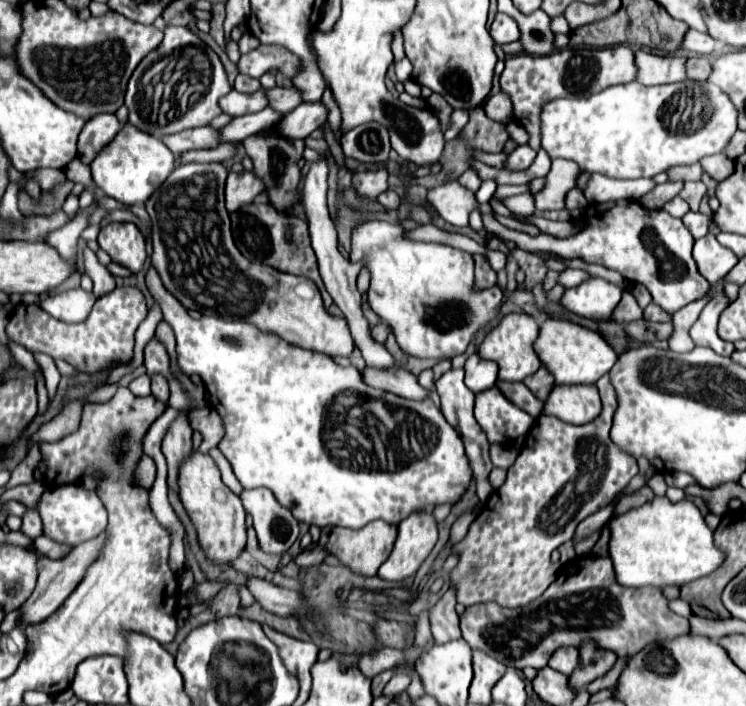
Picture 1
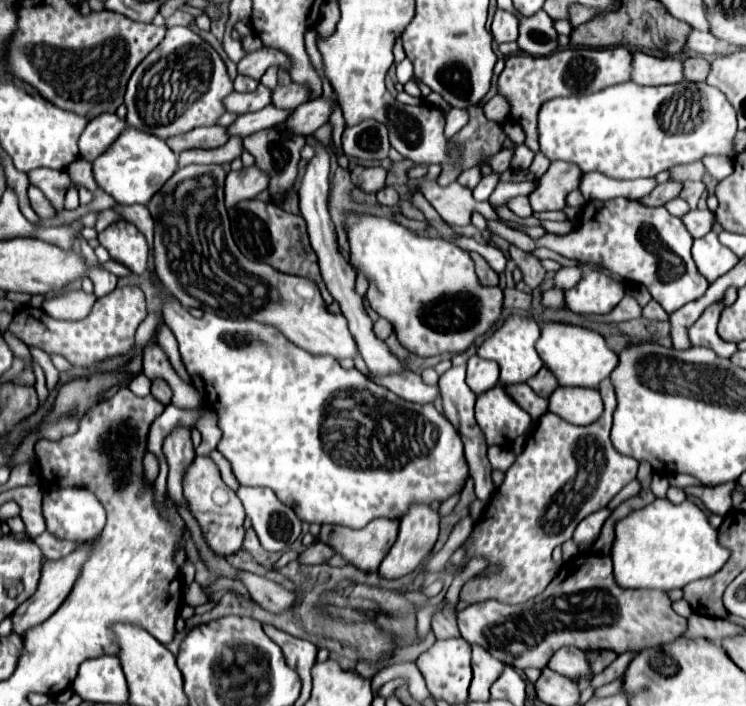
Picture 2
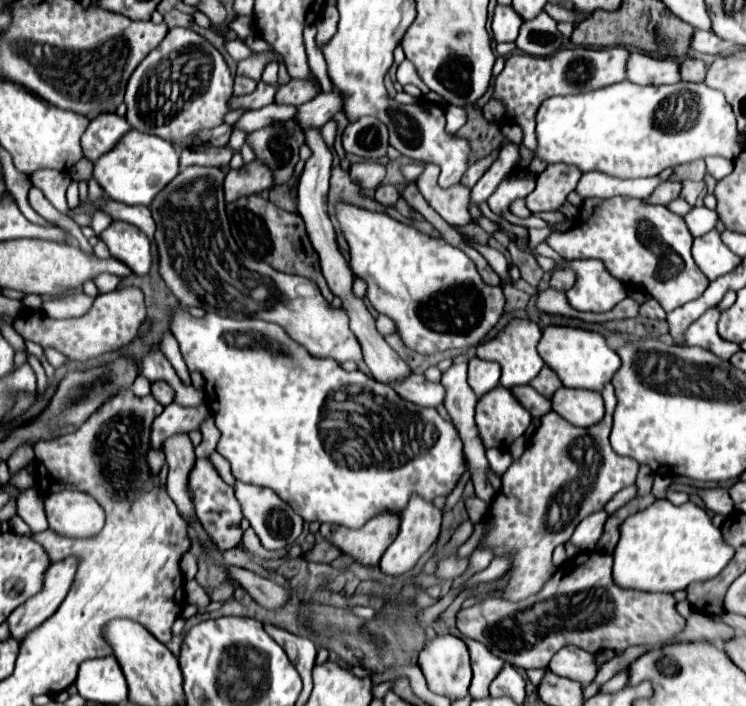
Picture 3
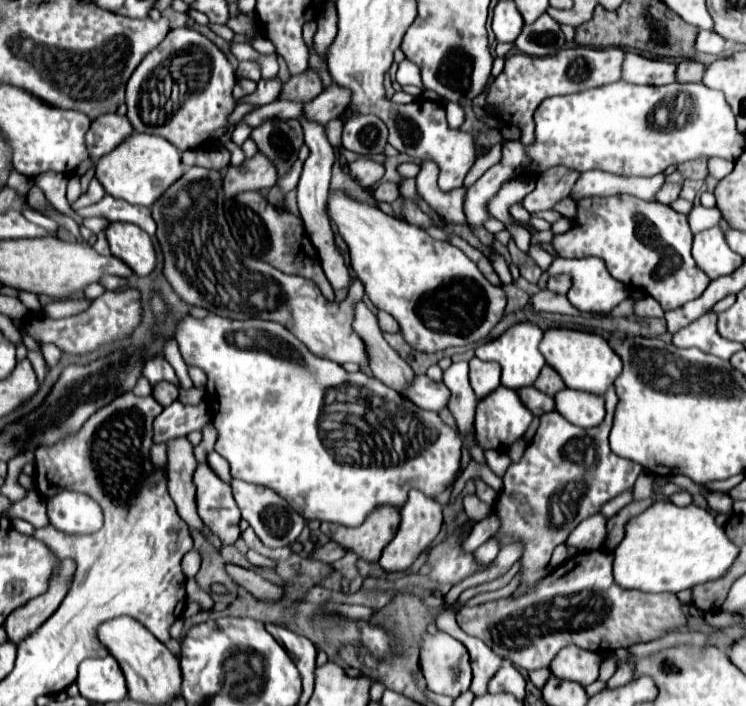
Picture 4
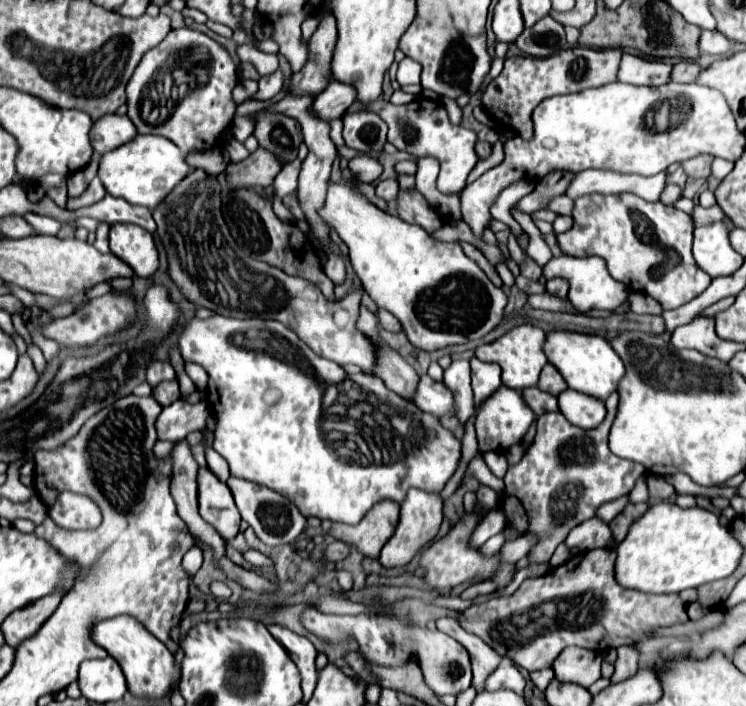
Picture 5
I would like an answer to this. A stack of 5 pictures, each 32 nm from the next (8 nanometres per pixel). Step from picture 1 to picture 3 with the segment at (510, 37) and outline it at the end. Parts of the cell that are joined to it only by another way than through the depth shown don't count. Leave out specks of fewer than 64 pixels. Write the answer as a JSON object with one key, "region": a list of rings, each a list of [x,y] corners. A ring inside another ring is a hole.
{"region":[[[502,4],[496,6],[492,18],[492,32],[496,42],[514,42],[518,38],[520,24],[522,20],[512,6],[502,6]]]}

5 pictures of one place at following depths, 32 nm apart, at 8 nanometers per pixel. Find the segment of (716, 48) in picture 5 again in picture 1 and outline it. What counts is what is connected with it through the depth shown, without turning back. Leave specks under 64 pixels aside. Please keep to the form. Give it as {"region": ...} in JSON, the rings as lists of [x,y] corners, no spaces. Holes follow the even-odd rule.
{"region":[[[688,30],[684,36],[682,48],[690,54],[714,54],[716,50],[716,40],[708,32],[698,32],[698,30]]]}

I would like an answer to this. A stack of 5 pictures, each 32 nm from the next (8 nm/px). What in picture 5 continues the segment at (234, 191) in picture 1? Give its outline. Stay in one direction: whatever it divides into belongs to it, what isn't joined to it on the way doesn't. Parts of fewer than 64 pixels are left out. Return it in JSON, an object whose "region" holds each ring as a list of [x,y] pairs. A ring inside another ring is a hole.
{"region":[[[258,146],[250,158],[242,162],[230,162],[226,168],[228,182],[232,188],[248,188],[248,186],[270,186],[274,176],[282,170],[280,158],[264,146]]]}

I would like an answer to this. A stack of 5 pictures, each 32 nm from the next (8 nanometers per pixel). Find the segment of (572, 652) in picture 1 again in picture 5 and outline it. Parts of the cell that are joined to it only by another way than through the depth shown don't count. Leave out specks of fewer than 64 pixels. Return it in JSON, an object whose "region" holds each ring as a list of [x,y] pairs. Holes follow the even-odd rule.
{"region":[[[564,648],[564,652],[556,658],[556,664],[552,668],[556,680],[588,688],[602,676],[600,664],[602,664],[600,652],[592,652],[586,648]]]}

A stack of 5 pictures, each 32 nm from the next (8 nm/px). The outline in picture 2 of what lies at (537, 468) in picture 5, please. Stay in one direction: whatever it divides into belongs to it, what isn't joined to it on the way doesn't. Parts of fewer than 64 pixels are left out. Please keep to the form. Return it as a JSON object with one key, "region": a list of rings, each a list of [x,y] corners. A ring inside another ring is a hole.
{"region":[[[604,380],[604,384],[600,386],[600,394],[602,394],[602,400],[604,400],[604,414],[602,414],[602,418],[596,422],[596,424],[590,424],[590,426],[574,426],[574,424],[570,424],[570,422],[566,422],[566,420],[562,420],[560,416],[556,416],[556,414],[552,414],[552,412],[546,412],[544,416],[540,416],[540,420],[538,420],[538,426],[536,426],[536,430],[534,430],[534,434],[530,436],[530,440],[526,442],[526,446],[524,446],[524,452],[516,458],[516,462],[506,470],[506,476],[504,476],[504,482],[500,484],[500,488],[498,488],[498,492],[492,496],[492,500],[490,500],[490,504],[486,506],[486,510],[484,510],[484,514],[482,514],[482,518],[480,518],[480,522],[474,526],[474,532],[472,532],[472,536],[464,542],[464,546],[468,548],[468,556],[466,556],[466,562],[468,562],[468,558],[470,556],[488,556],[488,560],[490,560],[490,564],[494,564],[494,562],[498,562],[498,564],[502,564],[502,568],[500,568],[500,572],[498,574],[494,574],[494,576],[490,576],[490,578],[478,578],[478,580],[468,580],[464,586],[462,586],[462,590],[460,590],[460,600],[466,600],[466,602],[482,602],[482,600],[486,600],[486,598],[494,598],[494,600],[500,600],[500,602],[506,602],[506,604],[520,604],[520,602],[524,602],[524,600],[530,600],[532,596],[538,596],[546,586],[548,586],[548,582],[556,576],[556,572],[558,572],[558,566],[554,566],[554,562],[552,562],[552,550],[556,548],[556,546],[560,546],[560,544],[564,544],[566,540],[570,540],[572,538],[572,534],[574,534],[574,528],[588,516],[588,514],[592,514],[592,512],[598,512],[598,510],[602,510],[602,508],[606,508],[606,504],[626,486],[626,484],[630,484],[634,478],[636,478],[636,472],[638,472],[638,462],[634,460],[634,458],[628,458],[628,456],[622,456],[622,454],[618,454],[616,450],[614,450],[614,446],[612,446],[612,442],[610,442],[610,428],[612,428],[612,412],[614,412],[614,408],[616,408],[616,396],[614,396],[614,386],[610,384],[610,380]]]}

